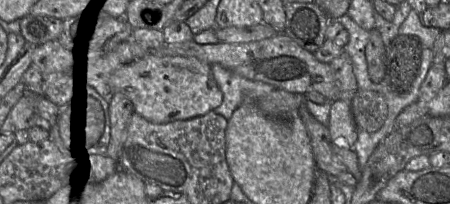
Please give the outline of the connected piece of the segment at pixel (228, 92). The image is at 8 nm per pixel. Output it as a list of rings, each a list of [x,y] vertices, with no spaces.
[[[218,63],[212,64],[211,69],[223,94],[221,105],[213,111],[227,120],[244,101],[256,101],[276,89],[270,84],[244,78]]]

